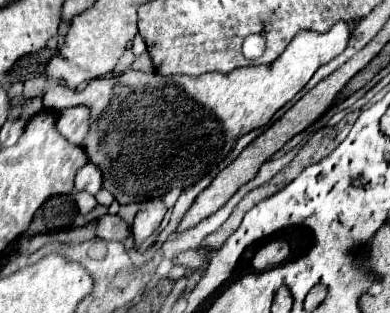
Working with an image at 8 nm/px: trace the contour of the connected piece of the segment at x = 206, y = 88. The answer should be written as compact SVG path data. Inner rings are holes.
M339 21L327 33L301 31L289 43L289 47L277 57L271 65L251 65L233 69L231 73L205 73L199 77L189 75L169 75L163 77L159 73L143 73L143 71L125 71L121 75L93 79L85 91L75 93L65 85L57 85L43 95L43 105L53 107L53 99L61 99L61 107L87 105L91 107L91 129L83 141L83 147L89 155L89 161L99 165L103 171L103 187L113 193L119 205L143 203L151 199L161 199L171 187L185 189L205 175L217 171L219 163L227 157L229 147L249 133L251 129L263 127L271 121L271 117L289 103L303 85L311 79L311 75L325 65L327 61L341 55L349 43L349 25ZM149 89L153 99L143 99L143 91Z

